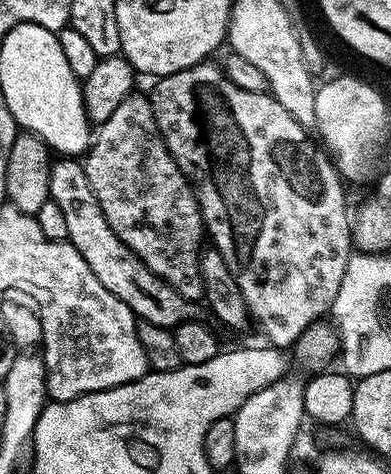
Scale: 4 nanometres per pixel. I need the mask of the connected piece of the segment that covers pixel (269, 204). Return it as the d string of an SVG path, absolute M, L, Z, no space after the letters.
M193 67L183 69L179 73L160 76L151 90L153 112L159 133L179 169L189 176L193 190L197 192L197 204L201 207L201 219L205 222L208 238L213 238L212 246L227 261L227 269L231 277L235 277L235 285L239 285L239 293L243 293L243 301L249 310L250 320L265 334L264 342L278 349L289 349L297 342L297 338L307 330L312 323L324 320L333 310L333 302L339 293L339 285L343 281L343 273L347 269L347 261L354 246L351 234L351 211L345 208L345 191L342 178L330 156L319 149L309 140L310 132L299 125L279 105L279 101L269 93L247 93L247 89L239 89L239 85L231 84L221 87L215 81L197 81L193 79Z

